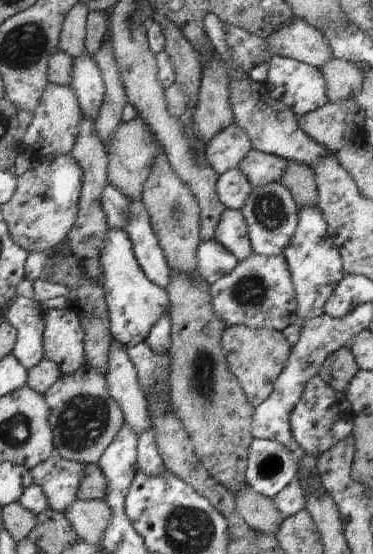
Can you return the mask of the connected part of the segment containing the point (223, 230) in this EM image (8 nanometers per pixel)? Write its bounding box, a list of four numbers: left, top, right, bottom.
[215,208,253,261]

